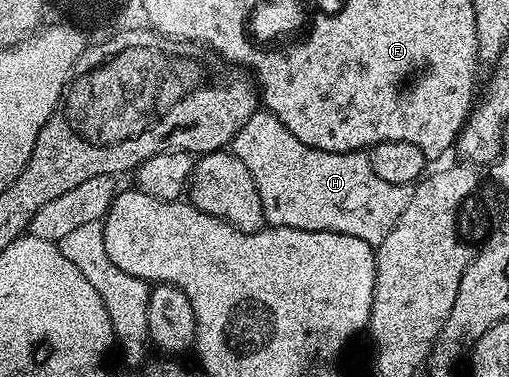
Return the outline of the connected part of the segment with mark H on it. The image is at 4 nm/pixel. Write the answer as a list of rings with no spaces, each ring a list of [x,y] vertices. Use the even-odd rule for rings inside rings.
[[[254,112],[235,134],[230,148],[248,166],[264,206],[266,224],[271,228],[350,234],[377,246],[388,238],[410,201],[411,189],[404,184],[384,182],[372,170],[369,155],[316,150],[300,142],[272,112]]]

